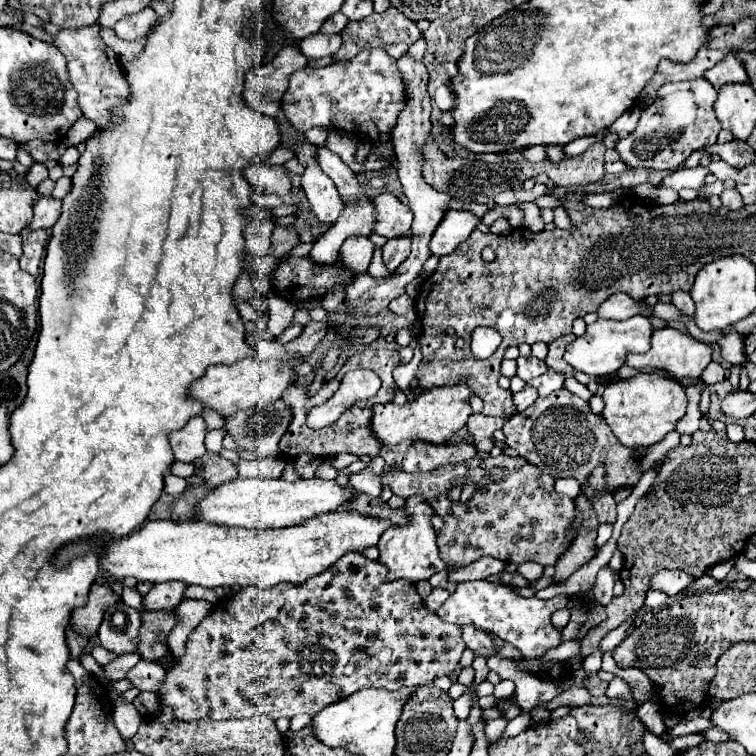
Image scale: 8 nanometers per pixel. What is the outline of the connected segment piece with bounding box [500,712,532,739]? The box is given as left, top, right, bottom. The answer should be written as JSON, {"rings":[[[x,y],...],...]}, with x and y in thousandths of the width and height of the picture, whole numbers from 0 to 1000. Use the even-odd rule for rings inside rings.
{"rings":[[[692,942],[671,958],[661,978],[681,975],[683,972],[688,971],[690,967],[701,962],[702,958],[704,955],[700,942]]]}

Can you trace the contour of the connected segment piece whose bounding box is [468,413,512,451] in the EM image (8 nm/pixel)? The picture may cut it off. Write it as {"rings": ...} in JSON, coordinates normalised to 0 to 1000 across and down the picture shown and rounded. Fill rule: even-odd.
{"rings":[[[624,548],[619,554],[619,573],[627,578],[627,589],[632,597],[648,597],[651,589],[651,573],[661,567],[677,549],[663,552],[646,552],[639,548]]]}

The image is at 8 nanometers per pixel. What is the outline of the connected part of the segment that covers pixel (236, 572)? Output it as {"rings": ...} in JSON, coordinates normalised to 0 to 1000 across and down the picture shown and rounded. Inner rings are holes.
{"rings":[[[471,676],[421,681],[381,700],[294,697],[272,689],[196,689],[175,708],[140,718],[132,742],[143,761],[156,769],[167,763],[198,771],[235,766],[267,776],[339,774],[354,779],[368,771],[402,771],[431,755],[452,734],[500,721],[505,705],[519,694],[516,687],[484,684]]]}

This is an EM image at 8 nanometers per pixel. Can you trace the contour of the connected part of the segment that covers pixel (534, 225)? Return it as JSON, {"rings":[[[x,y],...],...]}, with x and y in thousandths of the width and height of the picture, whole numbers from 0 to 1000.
{"rings":[[[683,269],[690,279],[693,279],[693,300],[704,303],[704,306],[717,306],[720,303],[720,292],[714,290],[714,276],[706,269]]]}

